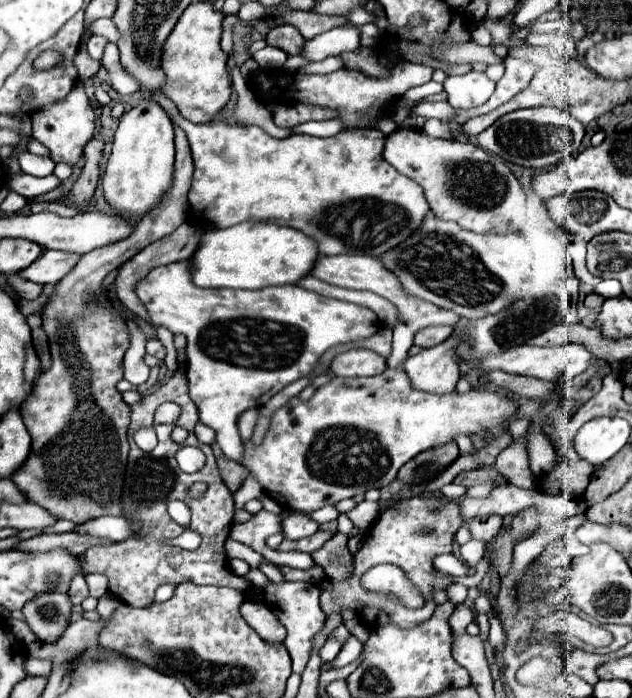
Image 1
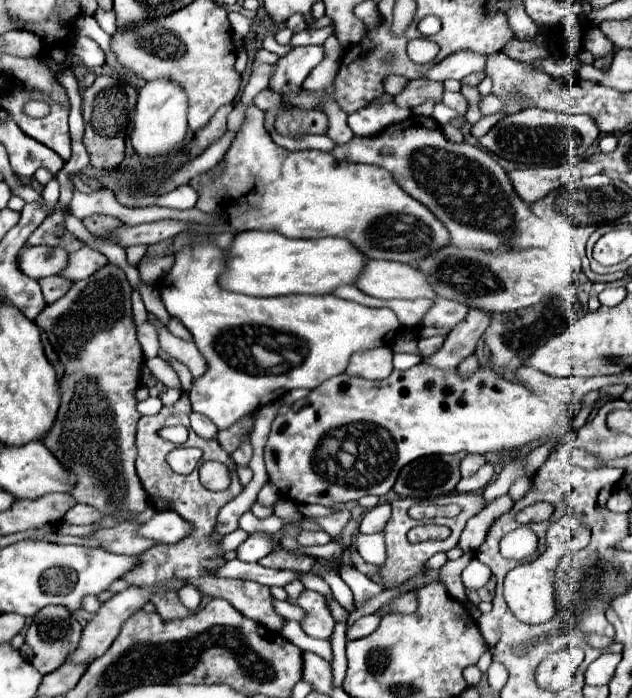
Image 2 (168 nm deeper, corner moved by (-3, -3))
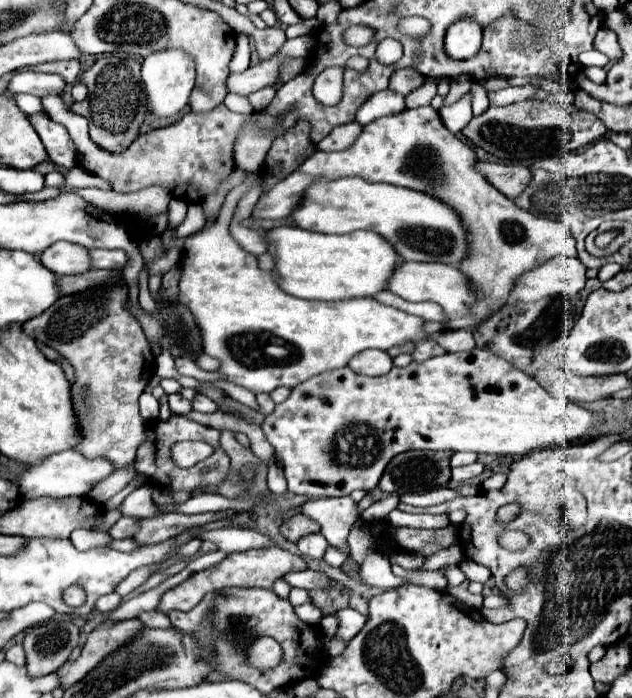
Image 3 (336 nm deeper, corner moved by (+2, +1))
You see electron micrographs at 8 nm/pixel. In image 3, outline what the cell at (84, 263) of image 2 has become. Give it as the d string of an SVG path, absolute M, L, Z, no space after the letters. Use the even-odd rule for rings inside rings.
M89 250L93 268L115 268L123 270L127 264L127 254L123 250Z

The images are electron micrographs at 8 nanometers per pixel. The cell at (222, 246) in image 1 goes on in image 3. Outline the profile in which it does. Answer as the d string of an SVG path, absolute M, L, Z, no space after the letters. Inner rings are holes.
M281 226L267 232L269 240L269 254L275 258L275 272L281 276L279 284L283 290L297 298L307 300L347 300L347 298L369 298L375 296L379 290L385 290L391 274L399 266L401 258L395 252L395 248L377 232L351 232L347 236L335 236L335 234L321 234L321 232L309 232L297 226Z

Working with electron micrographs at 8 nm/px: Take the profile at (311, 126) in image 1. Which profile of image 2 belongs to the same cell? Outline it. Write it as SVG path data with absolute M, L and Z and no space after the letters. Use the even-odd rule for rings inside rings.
M394 102L380 106L366 106L348 116L348 126L354 132L354 136L376 136L388 126L402 122L410 114L412 114L410 110L398 108Z

